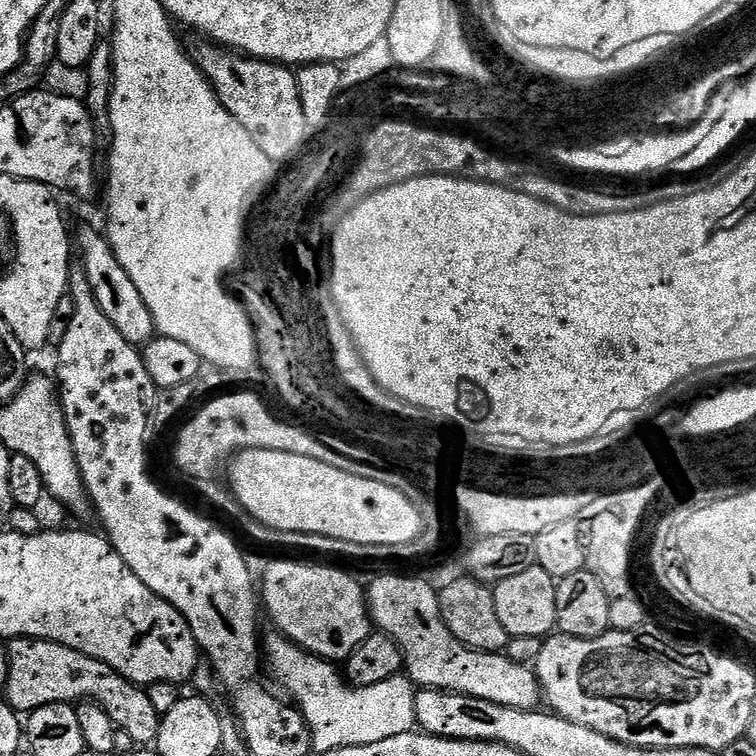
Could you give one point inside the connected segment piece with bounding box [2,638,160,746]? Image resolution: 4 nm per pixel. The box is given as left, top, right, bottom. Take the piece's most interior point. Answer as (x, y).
(40, 673)

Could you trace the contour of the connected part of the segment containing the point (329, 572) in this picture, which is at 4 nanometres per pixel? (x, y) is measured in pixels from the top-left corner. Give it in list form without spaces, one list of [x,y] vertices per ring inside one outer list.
[[[292,558],[296,560],[272,560],[264,568],[264,588],[262,584],[262,604],[272,611],[272,620],[277,624],[279,635],[285,636],[288,640],[292,640],[299,648],[304,648],[312,656],[319,656],[321,660],[329,662],[343,662],[350,658],[350,654],[354,654],[354,650],[358,650],[358,646],[362,646],[362,642],[366,642],[366,638],[371,636],[374,631],[371,615],[368,611],[368,598],[366,595],[365,585],[359,584],[354,577],[348,572],[343,572],[340,568],[331,568],[331,563],[320,562],[324,564],[307,564],[307,559]]]

